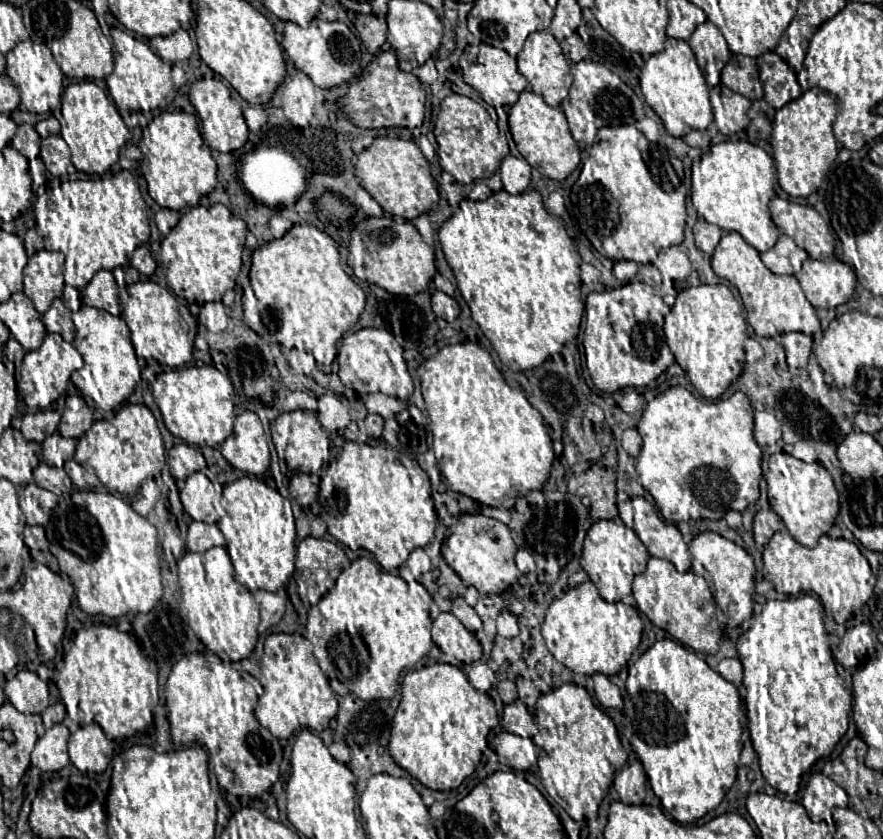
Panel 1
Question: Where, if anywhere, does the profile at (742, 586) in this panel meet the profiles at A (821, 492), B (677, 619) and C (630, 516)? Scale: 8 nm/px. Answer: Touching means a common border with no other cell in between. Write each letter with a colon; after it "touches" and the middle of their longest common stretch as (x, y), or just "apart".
A: apart
B: touches (708, 586)
C: touches (691, 557)

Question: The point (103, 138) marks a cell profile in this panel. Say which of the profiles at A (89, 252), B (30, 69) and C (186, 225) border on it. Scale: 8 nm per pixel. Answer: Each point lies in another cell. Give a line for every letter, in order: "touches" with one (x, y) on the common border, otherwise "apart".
A: touches (100, 175)
B: touches (61, 97)
C: apart

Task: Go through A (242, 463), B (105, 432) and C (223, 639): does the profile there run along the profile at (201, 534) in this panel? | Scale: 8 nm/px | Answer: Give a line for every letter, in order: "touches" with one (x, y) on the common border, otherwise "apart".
A: apart
B: apart
C: touches (206, 550)

